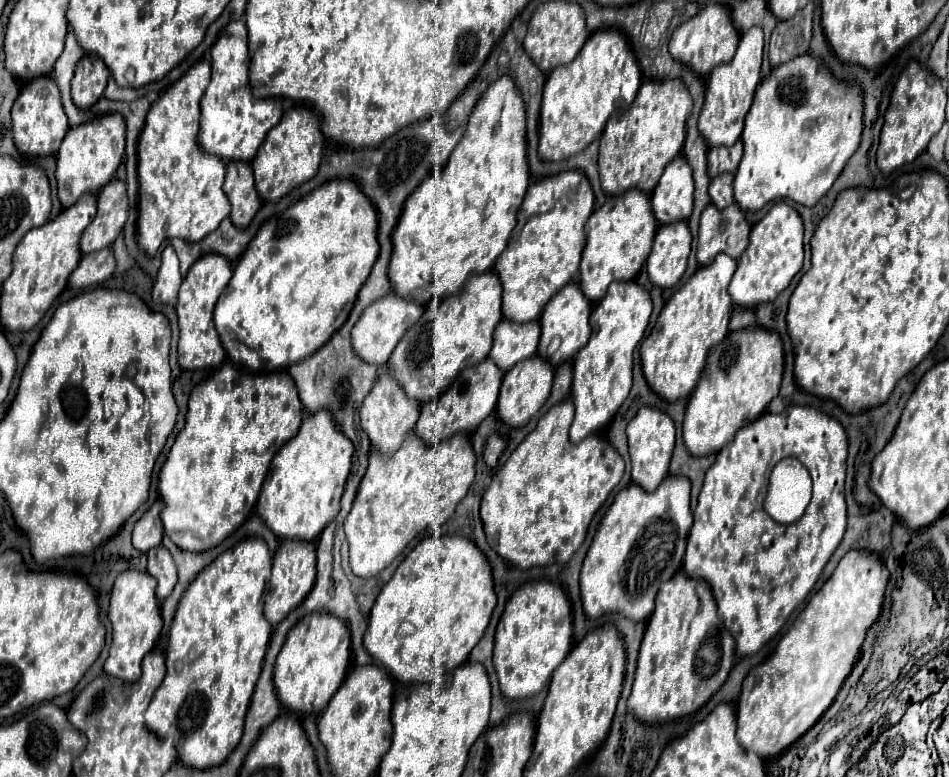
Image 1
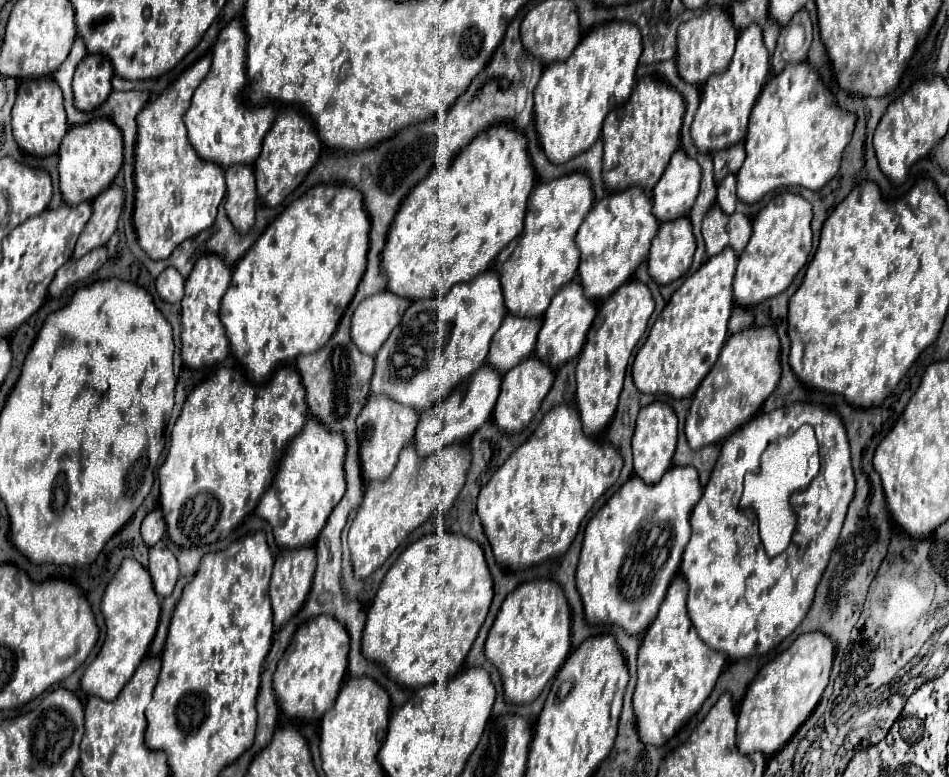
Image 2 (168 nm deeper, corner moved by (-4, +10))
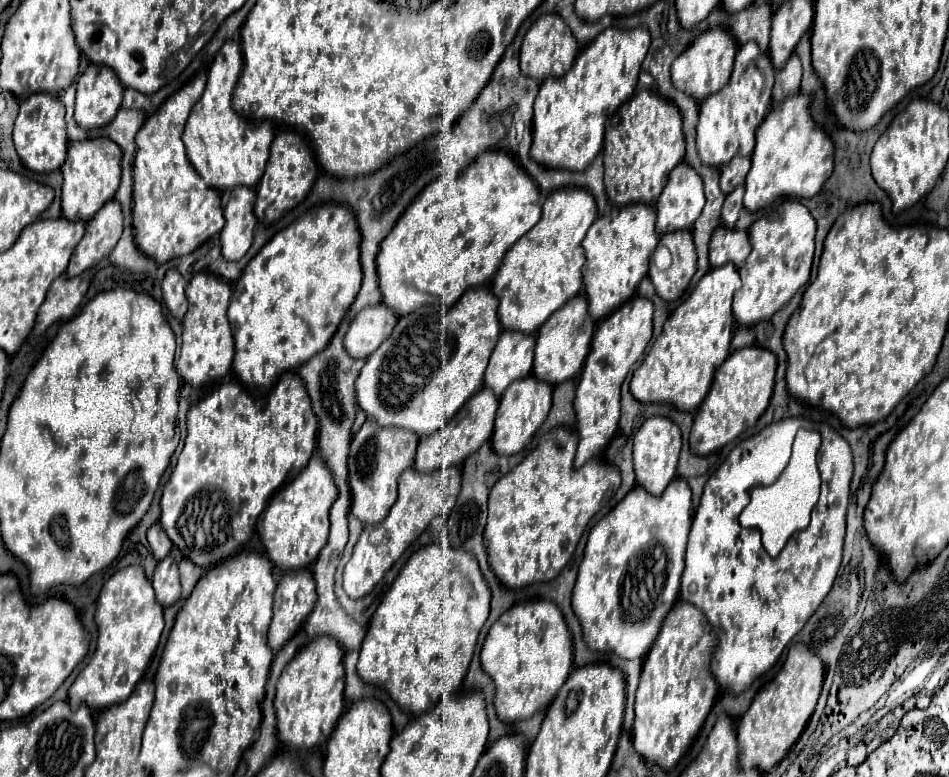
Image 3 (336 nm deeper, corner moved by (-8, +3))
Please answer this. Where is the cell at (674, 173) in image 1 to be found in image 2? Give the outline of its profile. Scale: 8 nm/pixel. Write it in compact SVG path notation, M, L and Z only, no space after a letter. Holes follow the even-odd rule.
M678 149L652 191L652 213L656 219L664 223L668 219L686 217L698 197L700 177L700 165L690 159L684 149Z

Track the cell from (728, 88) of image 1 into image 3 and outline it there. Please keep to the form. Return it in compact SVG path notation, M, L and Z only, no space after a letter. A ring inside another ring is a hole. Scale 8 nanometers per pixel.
M746 42L736 54L736 64L728 86L718 90L700 102L700 122L698 122L698 154L708 166L722 166L734 156L750 156L754 148L754 132L764 120L772 104L774 86L774 66L766 54L760 52L756 42Z

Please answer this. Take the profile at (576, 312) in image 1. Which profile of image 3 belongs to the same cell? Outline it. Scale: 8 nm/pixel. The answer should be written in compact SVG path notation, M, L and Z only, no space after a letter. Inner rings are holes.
M574 296L560 310L556 310L546 324L538 330L536 338L536 354L534 354L534 374L536 378L544 378L544 382L560 384L576 374L580 374L584 360L590 350L590 342L594 336L596 322L588 314L586 296Z

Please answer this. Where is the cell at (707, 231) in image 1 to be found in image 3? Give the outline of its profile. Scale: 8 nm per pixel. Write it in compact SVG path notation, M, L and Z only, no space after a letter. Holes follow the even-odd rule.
M718 226L712 234L710 242L710 266L724 266L726 262L732 262L734 266L742 266L750 254L750 238L746 230L726 228Z

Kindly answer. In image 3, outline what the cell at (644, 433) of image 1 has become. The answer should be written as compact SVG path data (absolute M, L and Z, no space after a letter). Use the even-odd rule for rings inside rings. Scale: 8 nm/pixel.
M648 418L634 436L634 470L636 482L650 492L652 496L660 496L670 480L676 478L676 464L682 446L680 428L670 418Z

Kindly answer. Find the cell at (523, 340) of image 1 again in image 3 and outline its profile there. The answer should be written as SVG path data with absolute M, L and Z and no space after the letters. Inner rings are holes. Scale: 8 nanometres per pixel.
M504 330L486 368L484 386L488 386L496 396L500 396L508 388L508 384L532 374L530 370L534 360L534 346L534 334Z

